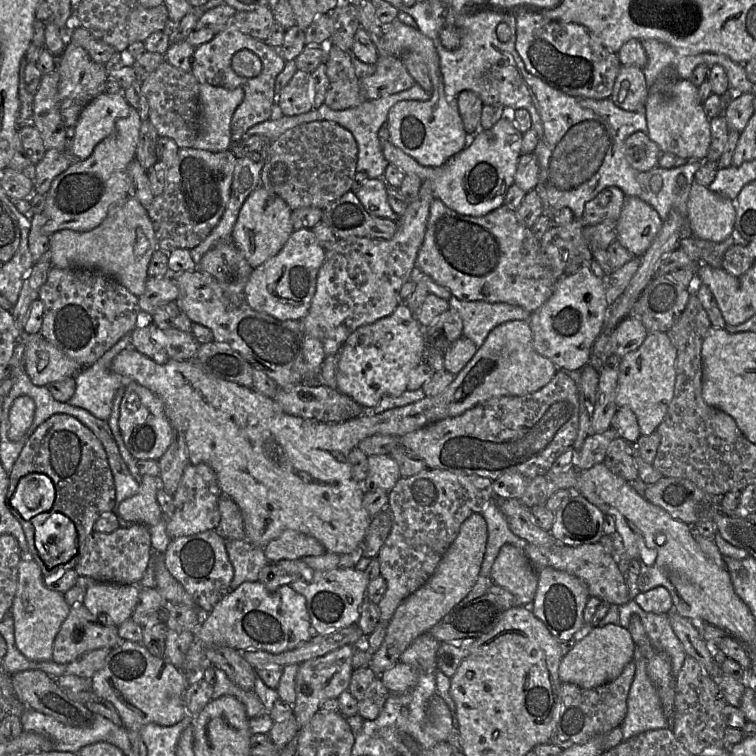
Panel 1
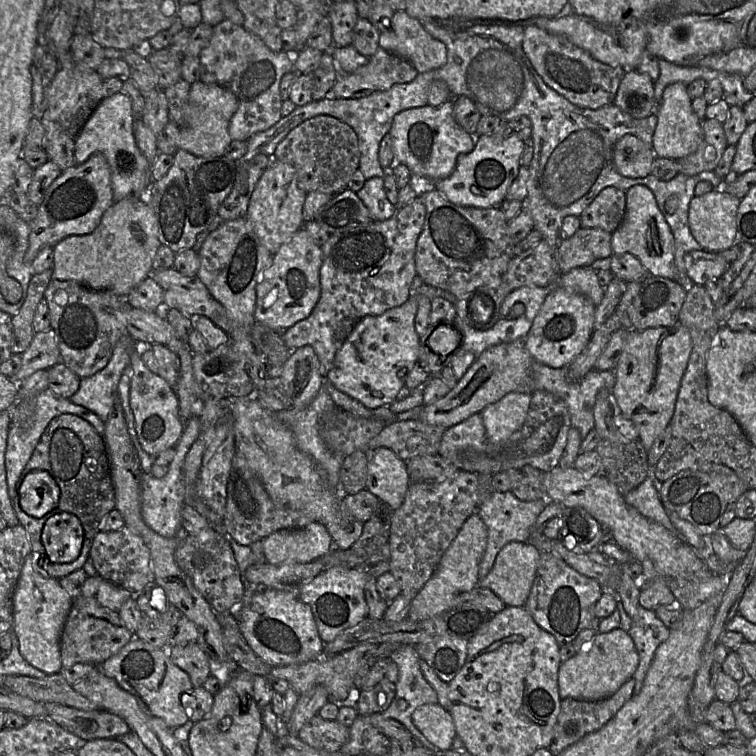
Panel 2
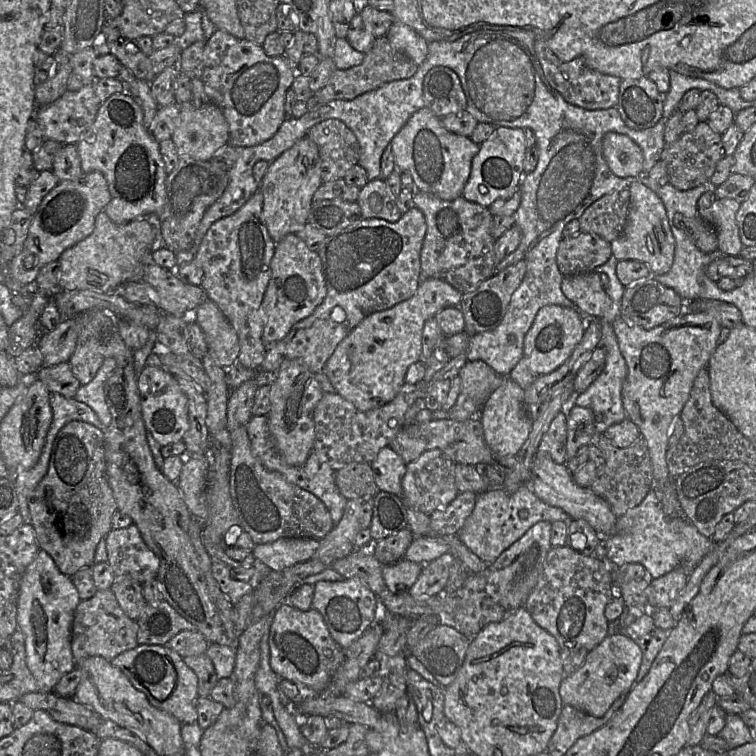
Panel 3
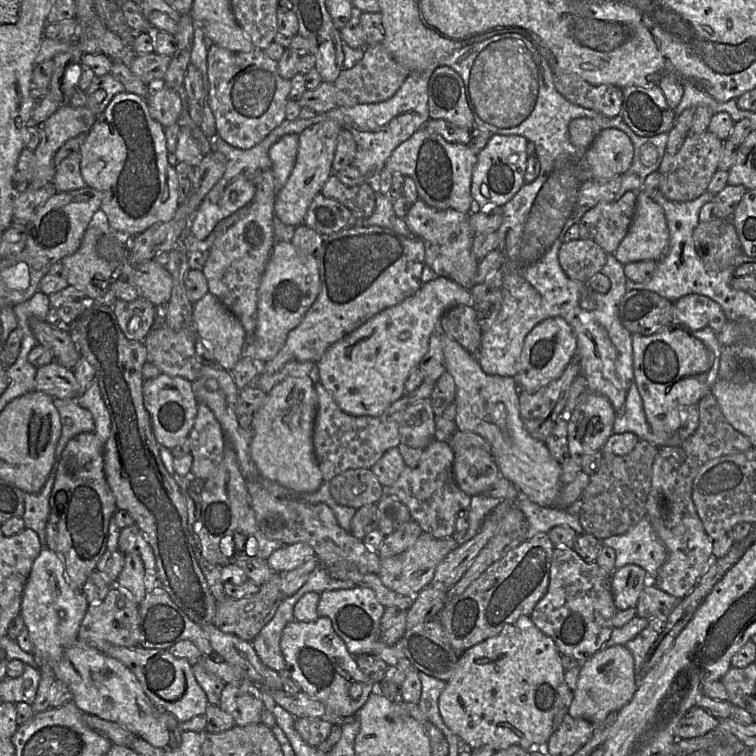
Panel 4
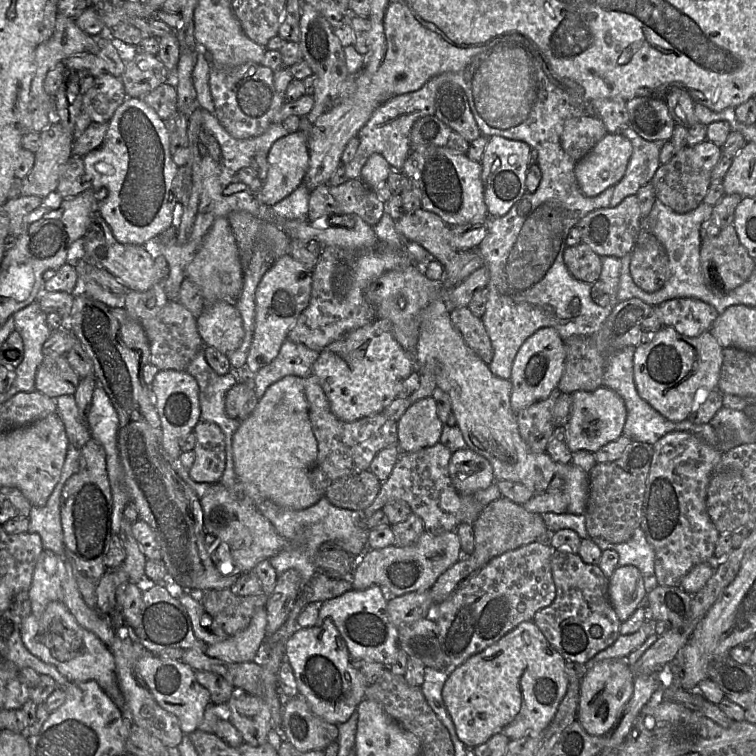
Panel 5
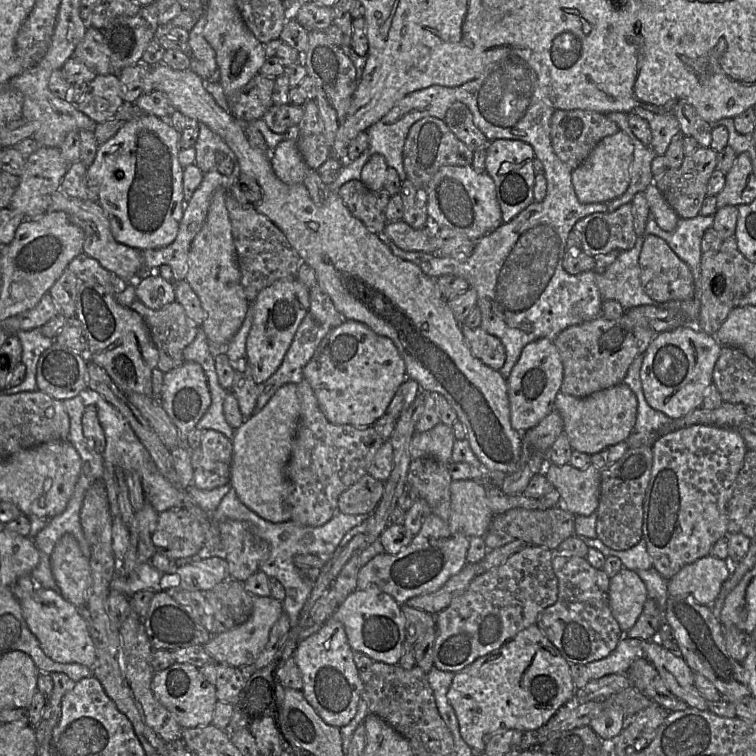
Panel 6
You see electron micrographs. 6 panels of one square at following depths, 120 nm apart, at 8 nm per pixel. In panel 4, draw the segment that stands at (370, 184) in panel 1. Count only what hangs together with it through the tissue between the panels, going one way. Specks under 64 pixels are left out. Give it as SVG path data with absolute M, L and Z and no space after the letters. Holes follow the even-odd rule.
M376 193L376 207L373 214L366 219L358 221L361 226L380 226L388 228L407 238L412 238L408 225L403 218L399 218L393 208L393 201L388 195Z

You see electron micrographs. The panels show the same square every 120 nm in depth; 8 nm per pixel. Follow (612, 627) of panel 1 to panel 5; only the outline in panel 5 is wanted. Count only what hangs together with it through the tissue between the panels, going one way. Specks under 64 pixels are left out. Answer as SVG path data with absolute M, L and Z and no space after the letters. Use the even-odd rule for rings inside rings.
M606 659L588 667L580 681L576 720L589 734L604 736L615 726L633 695L634 678L626 659Z

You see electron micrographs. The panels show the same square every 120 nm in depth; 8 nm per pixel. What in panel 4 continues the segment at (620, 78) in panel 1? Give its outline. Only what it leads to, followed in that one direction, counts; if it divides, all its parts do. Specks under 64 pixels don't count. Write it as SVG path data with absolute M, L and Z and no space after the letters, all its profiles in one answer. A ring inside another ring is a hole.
M658 85L628 86L622 88L622 94L620 115L638 136L668 133L675 125L676 116Z

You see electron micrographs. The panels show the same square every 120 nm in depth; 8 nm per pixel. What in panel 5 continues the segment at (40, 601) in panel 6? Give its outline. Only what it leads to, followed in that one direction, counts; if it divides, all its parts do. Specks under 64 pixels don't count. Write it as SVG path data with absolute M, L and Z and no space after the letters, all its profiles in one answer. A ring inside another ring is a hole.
M61 601L48 603L41 615L31 613L22 619L20 635L31 654L55 666L69 683L96 681L114 703L123 708L124 696L119 688L115 660L110 649L96 635L82 628Z

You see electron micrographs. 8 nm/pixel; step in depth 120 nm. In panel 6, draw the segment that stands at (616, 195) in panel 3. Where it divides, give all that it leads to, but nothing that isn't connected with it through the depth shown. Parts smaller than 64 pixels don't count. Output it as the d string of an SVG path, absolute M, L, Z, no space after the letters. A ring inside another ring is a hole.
M631 202L613 212L588 215L575 223L573 231L581 240L582 251L592 257L612 250L629 250L638 237Z

